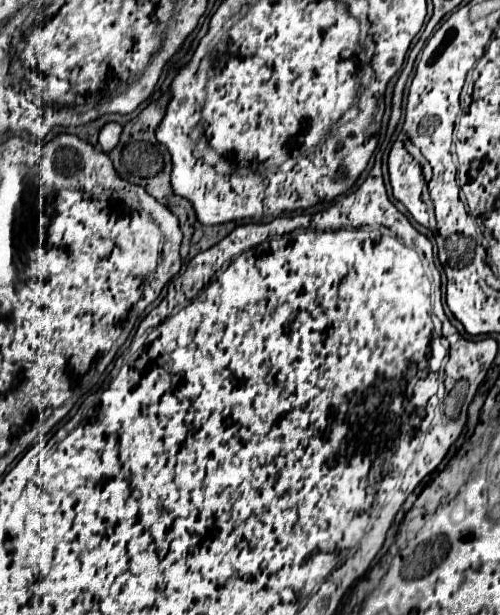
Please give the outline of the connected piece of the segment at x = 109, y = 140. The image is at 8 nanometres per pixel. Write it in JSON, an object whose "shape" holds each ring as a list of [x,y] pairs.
{"shape":[[[118,123],[104,125],[102,131],[100,131],[100,141],[98,141],[100,143],[100,149],[104,153],[110,153],[110,149],[114,149],[114,145],[118,145],[120,133],[122,133],[122,125],[118,125]]]}

